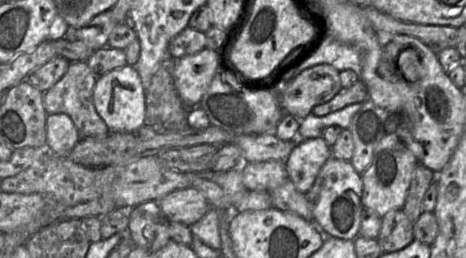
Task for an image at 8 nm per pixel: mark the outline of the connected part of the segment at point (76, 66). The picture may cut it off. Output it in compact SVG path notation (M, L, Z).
M85 61L71 62L62 78L45 93L43 105L48 114L66 114L73 121L82 138L106 138L110 130L93 104L93 90L97 76Z

